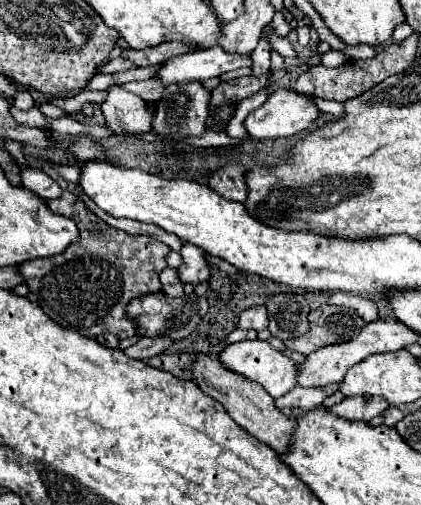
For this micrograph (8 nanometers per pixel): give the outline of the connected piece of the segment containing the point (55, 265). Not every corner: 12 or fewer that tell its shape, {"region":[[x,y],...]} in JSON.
{"region":[[68,190],[46,200],[80,238],[18,272],[88,338],[132,338],[132,298],[160,290],[170,248],[108,226]]}

